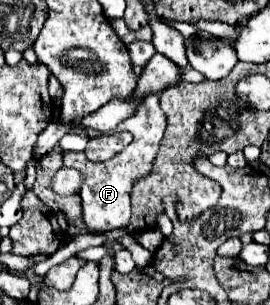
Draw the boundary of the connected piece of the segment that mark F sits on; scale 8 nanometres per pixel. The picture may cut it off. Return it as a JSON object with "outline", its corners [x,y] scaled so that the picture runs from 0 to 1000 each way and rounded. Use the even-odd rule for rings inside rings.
{"outline":[[[596,302],[544,308],[522,341],[500,354],[500,367],[441,407],[441,426],[478,426],[500,446],[500,466],[456,485],[441,505],[426,505],[396,531],[330,531],[307,498],[233,498],[241,544],[285,551],[307,570],[307,603],[300,603],[300,656],[307,656],[307,721],[330,734],[344,754],[426,754],[456,748],[478,734],[485,715],[485,669],[478,669],[478,636],[500,610],[507,590],[552,577],[567,557],[567,525],[581,511],[604,433],[611,433],[611,380],[589,348],[589,315]]]}

